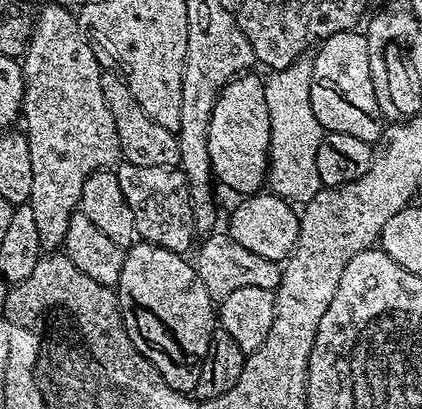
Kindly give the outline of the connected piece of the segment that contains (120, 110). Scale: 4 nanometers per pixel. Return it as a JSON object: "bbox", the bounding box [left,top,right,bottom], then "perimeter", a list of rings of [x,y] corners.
{"bbox":[101,72,181,169],"perimeter":[[[103,72],[101,95],[105,95],[105,103],[113,115],[113,123],[117,127],[119,152],[126,164],[137,167],[169,167],[170,169],[179,165],[181,147],[178,136],[172,130],[161,127],[161,123],[153,123],[153,119],[149,119],[149,115],[141,111],[141,103],[133,99],[133,91],[129,91],[127,82],[118,72]]]}

